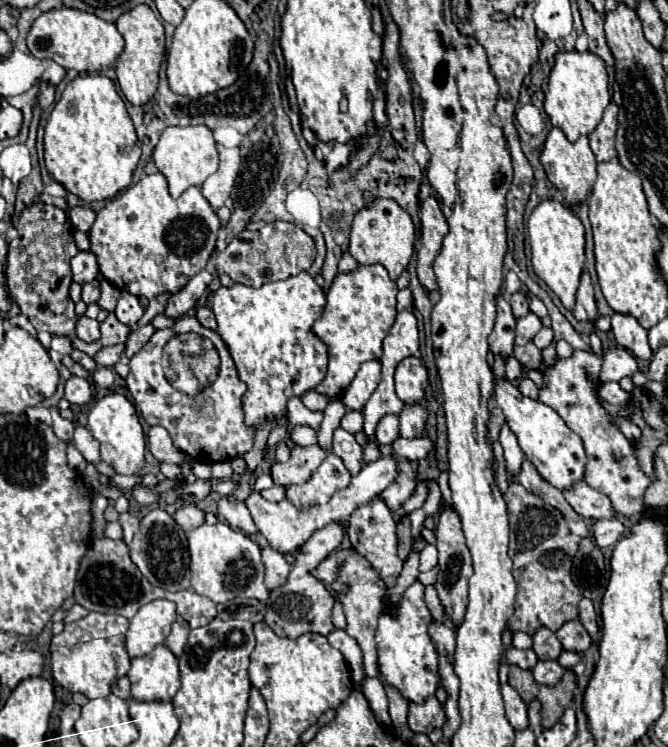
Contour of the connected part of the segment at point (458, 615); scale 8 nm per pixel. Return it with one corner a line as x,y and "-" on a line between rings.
443,470
439,474
439,486
443,492
443,510
437,524
437,550
439,550
439,578
437,578
437,594
441,604
445,606
445,612
455,620
455,624
463,622
465,606
467,606
467,588
469,588
469,574
473,574
473,558
469,554
469,546
465,542
465,534
461,530
461,520
457,510
451,502
451,490
449,490
449,472

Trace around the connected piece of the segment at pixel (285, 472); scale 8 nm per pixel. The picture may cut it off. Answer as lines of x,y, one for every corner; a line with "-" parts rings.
295,446
291,450
291,458
287,462
273,464
271,476
273,476
275,484
285,486
285,488
291,484
307,482
313,476
313,470
317,470
317,466
321,466
325,456
327,456
327,452
321,450
319,446
307,446
307,448

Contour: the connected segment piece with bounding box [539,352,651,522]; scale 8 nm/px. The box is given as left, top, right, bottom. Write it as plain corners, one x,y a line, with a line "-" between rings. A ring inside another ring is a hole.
573,352
571,358
557,358
555,366
545,370
547,388
541,390
539,400
551,406
553,410
557,410
557,414
567,422
567,426
581,436
585,452
587,452
587,460
589,460
583,480
591,488
605,492
611,498
613,510
617,514
629,516
633,522
637,522
643,510
643,492
651,484
651,478
647,478
639,470
631,444
621,434
621,430
611,424
611,416
603,410
603,406
593,396
599,370
601,370
601,358
589,352
-
585,370
591,374
591,380
585,378
-
615,456
621,456
621,458
615,460

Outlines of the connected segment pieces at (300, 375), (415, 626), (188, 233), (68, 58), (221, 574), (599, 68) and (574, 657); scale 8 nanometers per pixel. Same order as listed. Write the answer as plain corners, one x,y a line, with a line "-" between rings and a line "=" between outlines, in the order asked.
309,272
261,288
221,286
213,294
211,310
217,318
217,334
227,344
239,378
247,384
243,396
247,426
257,428
271,418
283,418
289,398
301,398
325,378
329,350
311,330
325,310
325,292
=
415,580
397,604
387,606
387,614
381,614
375,642
379,646
379,670
381,682
393,686
409,702
425,702
429,696
435,696
441,686
439,676
439,658
433,638
429,638
429,622
433,616
425,604
425,586
=
157,172
151,176
143,176
121,196
109,200
107,206
97,212
97,220
89,230
89,240
91,240
91,252
97,254
101,274
115,288
151,300
165,292
169,294
177,292
191,276
199,274
205,268
209,256
215,250
217,230
219,230
219,218
209,206
209,202
203,198
199,188
193,186
185,190
179,198
171,198
165,176
=
59,8
51,10
43,16
39,16
33,22
33,28
27,36
27,46
31,54
39,60
51,58
59,66
65,66
65,70
75,70
75,72
103,72
109,68
117,66
117,58
121,56
123,50
123,38
115,24
105,22
97,18
95,14
81,12
81,10
71,10
71,8
=
217,522
213,526
201,524
197,530
187,534
191,586
197,594
211,598
215,604
233,600
233,598
257,598
261,602
267,600
269,590
263,584
263,562
259,546
245,534
233,530
231,526
=
559,52
555,56
555,66
549,74
549,86
545,92
545,114
549,116
551,126
559,128
569,142
575,142
579,136
589,136
603,118
605,106
609,106
609,84
605,64
599,56
587,52
=
563,650
561,656
557,658
557,662
565,668
575,668
579,662
581,662
581,656
577,652
569,652
569,650

